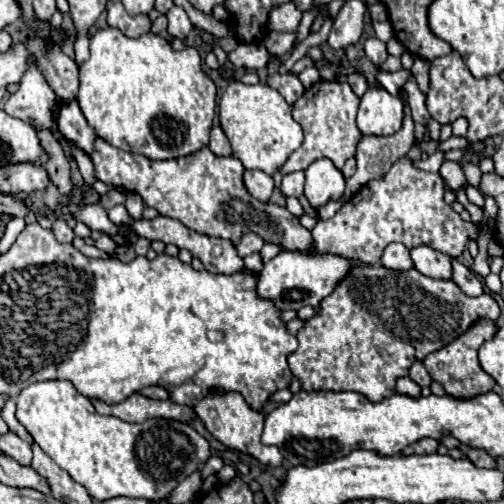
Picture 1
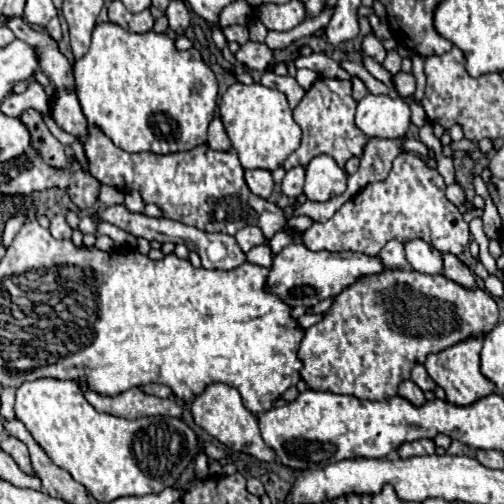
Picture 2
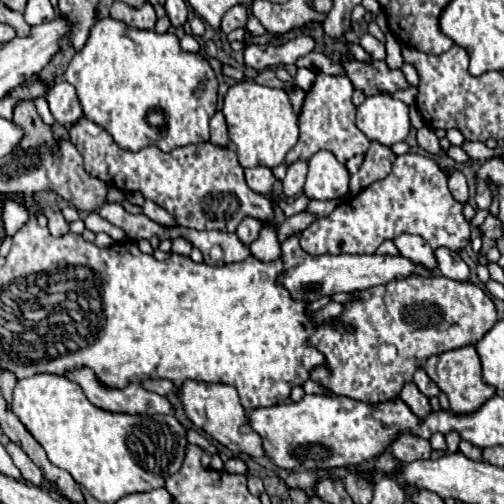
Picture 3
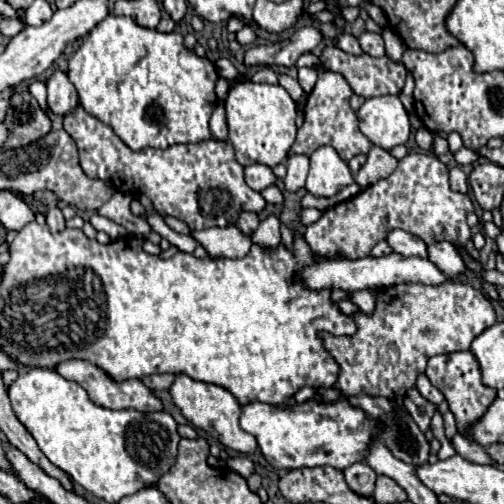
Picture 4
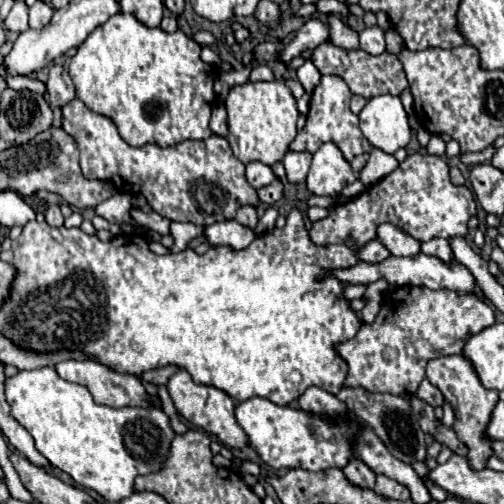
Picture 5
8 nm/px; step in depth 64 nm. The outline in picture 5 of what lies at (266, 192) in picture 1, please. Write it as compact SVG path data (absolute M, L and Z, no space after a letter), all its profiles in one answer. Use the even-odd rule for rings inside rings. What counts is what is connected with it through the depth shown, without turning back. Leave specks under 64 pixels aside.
M250 162L246 166L246 178L252 188L262 188L262 186L268 186L276 176L270 166L266 166L262 162Z

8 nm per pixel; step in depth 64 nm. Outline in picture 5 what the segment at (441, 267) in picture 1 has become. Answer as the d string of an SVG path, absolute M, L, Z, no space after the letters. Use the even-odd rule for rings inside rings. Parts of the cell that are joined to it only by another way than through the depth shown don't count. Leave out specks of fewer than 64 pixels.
M380 224L376 230L376 238L390 250L394 256L412 256L420 252L420 242L408 236L402 228L394 224Z

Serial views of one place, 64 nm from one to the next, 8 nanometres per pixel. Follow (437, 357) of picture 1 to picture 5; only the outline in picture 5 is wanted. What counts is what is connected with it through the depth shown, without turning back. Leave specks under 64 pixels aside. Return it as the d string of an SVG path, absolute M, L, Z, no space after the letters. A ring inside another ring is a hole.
M462 354L458 356L442 356L442 358L436 358L436 360L430 360L428 362L428 368L426 368L426 378L438 386L438 390L444 394L444 398L456 408L458 412L458 418L454 422L454 432L458 436L458 440L462 444L466 444L468 448L468 464L472 470L482 470L486 468L486 462L494 456L492 452L492 440L488 438L486 434L486 428L490 424L490 418L492 418L492 412L496 408L496 402L498 402L498 392L496 390L486 390L476 372L472 372L472 364L468 364L468 360L464 360Z

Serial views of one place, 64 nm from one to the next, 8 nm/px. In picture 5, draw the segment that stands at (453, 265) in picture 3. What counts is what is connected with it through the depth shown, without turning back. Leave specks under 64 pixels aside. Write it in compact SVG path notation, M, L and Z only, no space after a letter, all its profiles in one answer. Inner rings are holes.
M432 238L428 242L420 242L420 248L428 256L436 256L440 260L454 260L454 254L452 254L446 238Z

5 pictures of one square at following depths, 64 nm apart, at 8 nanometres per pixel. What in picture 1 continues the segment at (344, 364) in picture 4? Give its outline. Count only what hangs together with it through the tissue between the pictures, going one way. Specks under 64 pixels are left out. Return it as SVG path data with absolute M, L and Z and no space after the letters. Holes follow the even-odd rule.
M356 266L338 284L332 296L320 302L320 314L306 320L304 328L298 332L298 350L288 356L288 364L306 392L358 392L370 402L380 402L396 394L396 380L408 376L408 368L416 360L424 360L426 354L448 346L478 320L486 318L496 322L498 316L500 308L490 294L480 294L476 298L466 296L452 280L436 280L420 274L416 268L396 272L384 266Z

